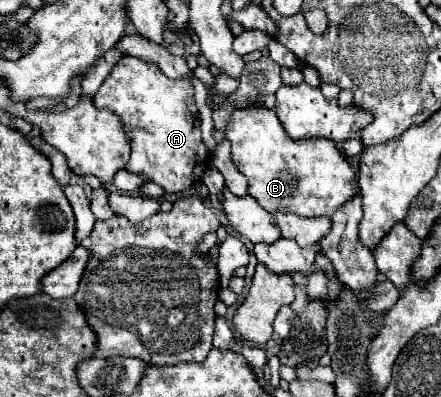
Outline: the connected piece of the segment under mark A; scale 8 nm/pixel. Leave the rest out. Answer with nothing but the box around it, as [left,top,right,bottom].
[93,56,209,194]

